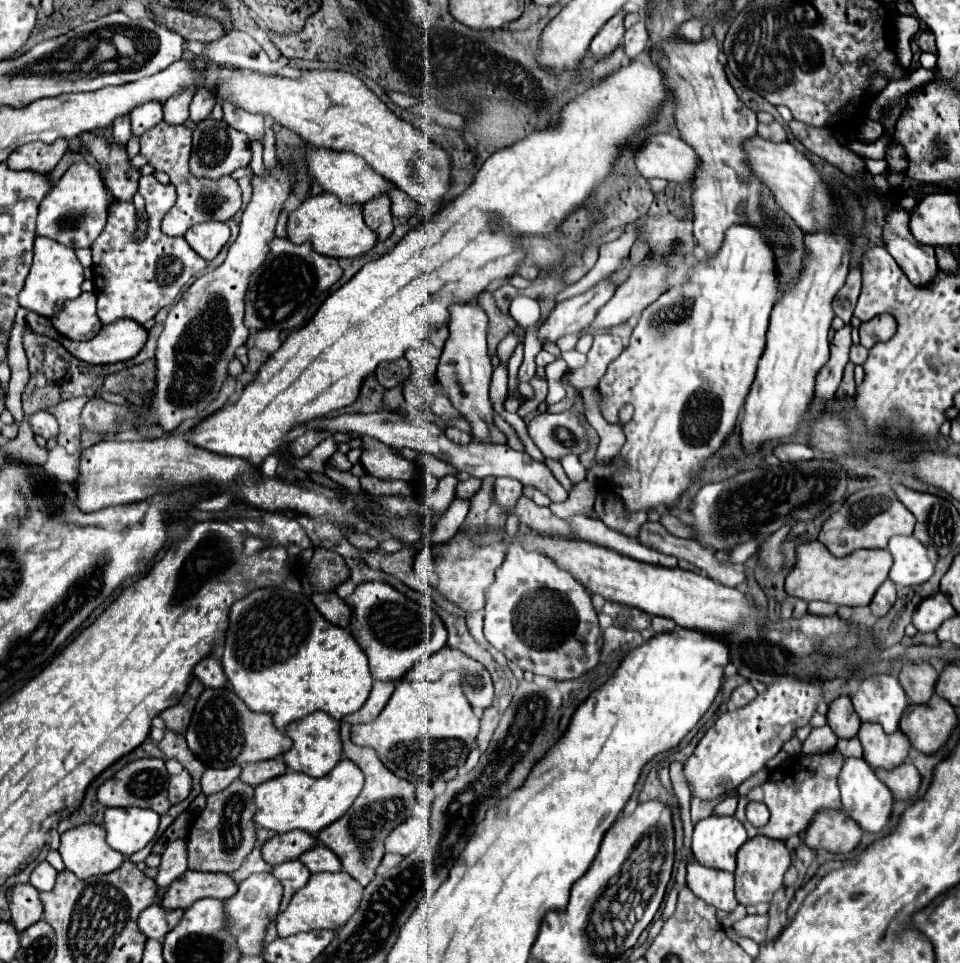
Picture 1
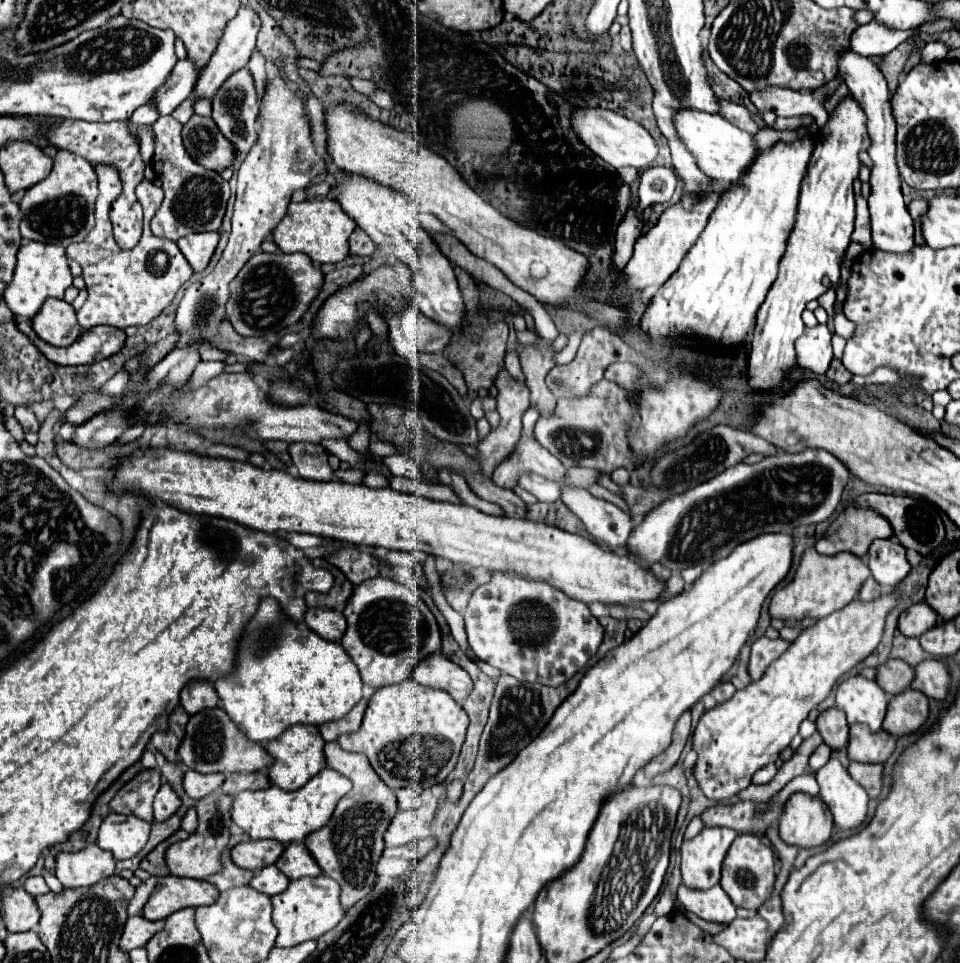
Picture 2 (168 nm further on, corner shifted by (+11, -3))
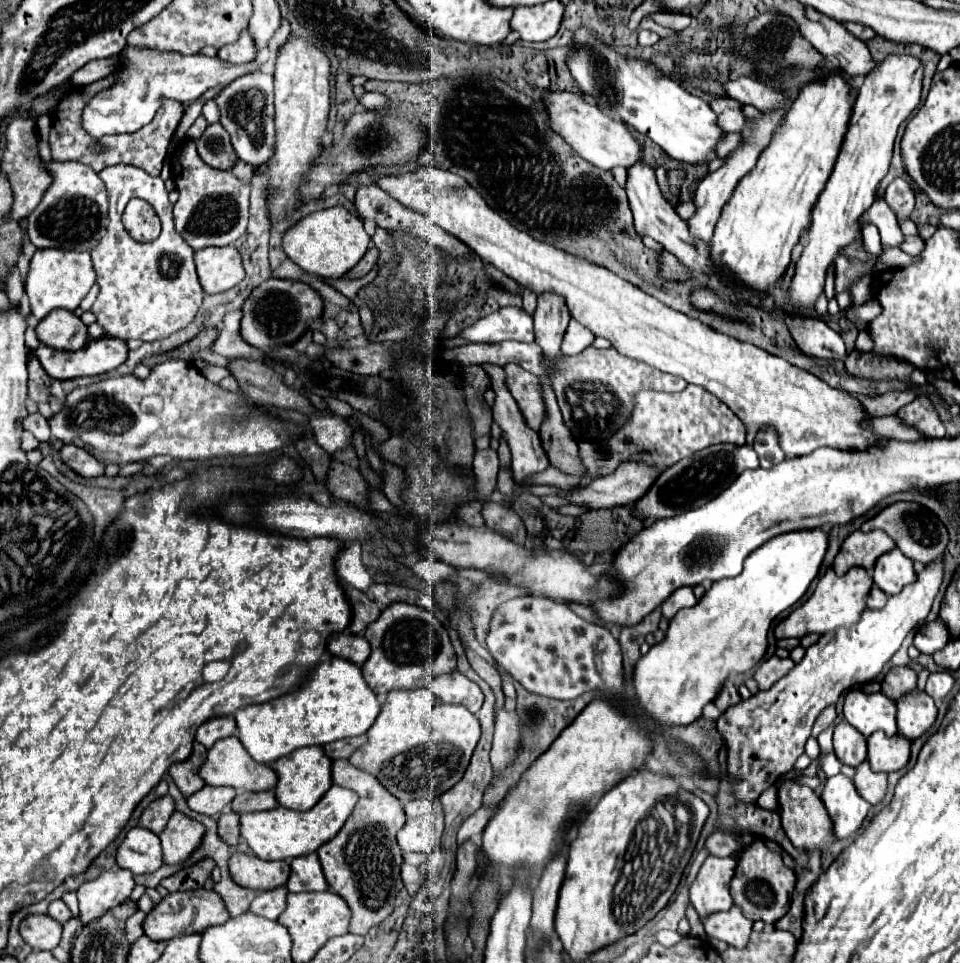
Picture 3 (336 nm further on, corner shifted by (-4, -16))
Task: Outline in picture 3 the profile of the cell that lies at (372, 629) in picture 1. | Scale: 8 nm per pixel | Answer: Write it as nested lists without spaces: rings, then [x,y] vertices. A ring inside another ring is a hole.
[[[407,602],[389,604],[381,616],[367,626],[363,636],[371,644],[371,656],[361,670],[375,694],[423,688],[431,676],[455,670],[457,658],[445,626],[421,606]]]

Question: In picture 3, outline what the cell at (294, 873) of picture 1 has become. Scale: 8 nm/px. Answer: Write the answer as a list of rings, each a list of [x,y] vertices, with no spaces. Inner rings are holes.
[[[279,886],[275,890],[257,894],[257,898],[251,902],[249,910],[259,916],[265,916],[269,920],[277,920],[285,908],[287,908],[287,888]]]

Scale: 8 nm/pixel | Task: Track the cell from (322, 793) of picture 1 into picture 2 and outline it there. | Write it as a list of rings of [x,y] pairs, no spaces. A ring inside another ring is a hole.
[[[322,769],[316,777],[312,777],[302,789],[298,791],[282,791],[280,787],[268,787],[264,791],[242,791],[234,797],[232,803],[232,821],[244,829],[250,839],[274,839],[280,843],[292,843],[292,841],[302,841],[306,835],[312,831],[324,827],[328,819],[334,813],[336,803],[352,789],[350,779],[344,775],[332,771],[332,769]]]

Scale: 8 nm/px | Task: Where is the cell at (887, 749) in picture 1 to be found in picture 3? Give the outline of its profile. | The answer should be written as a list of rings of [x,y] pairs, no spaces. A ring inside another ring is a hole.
[[[875,732],[867,738],[869,754],[867,760],[873,772],[897,772],[909,762],[909,740],[903,736],[885,736],[883,732]]]

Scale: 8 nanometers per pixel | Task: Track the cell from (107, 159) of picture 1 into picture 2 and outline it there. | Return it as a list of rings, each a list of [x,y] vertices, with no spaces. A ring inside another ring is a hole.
[[[58,121],[50,129],[44,131],[44,139],[48,139],[58,149],[72,151],[84,159],[88,159],[92,165],[96,163],[108,163],[118,167],[122,185],[136,189],[140,179],[144,177],[144,161],[140,157],[140,145],[136,137],[132,135],[130,121],[112,121],[112,123],[88,123],[88,121]]]

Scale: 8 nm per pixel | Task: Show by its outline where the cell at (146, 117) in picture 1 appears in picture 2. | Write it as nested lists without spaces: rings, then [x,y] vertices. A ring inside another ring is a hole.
[[[190,59],[176,63],[164,87],[160,87],[160,91],[152,97],[152,101],[156,101],[160,115],[170,115],[186,97],[192,95],[198,81],[198,73],[200,69]]]

